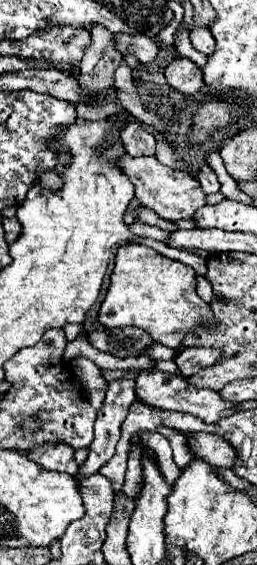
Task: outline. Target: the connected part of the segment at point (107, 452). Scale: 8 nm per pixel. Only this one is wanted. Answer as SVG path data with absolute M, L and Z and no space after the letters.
M134 368L128 370L130 376L122 376L122 380L114 380L114 384L108 384L106 400L102 408L98 410L98 418L94 424L94 442L90 444L90 454L84 466L80 466L78 476L82 474L94 474L100 470L102 464L106 464L114 456L116 442L120 440L120 426L126 418L126 412L130 404L136 400L134 396Z

